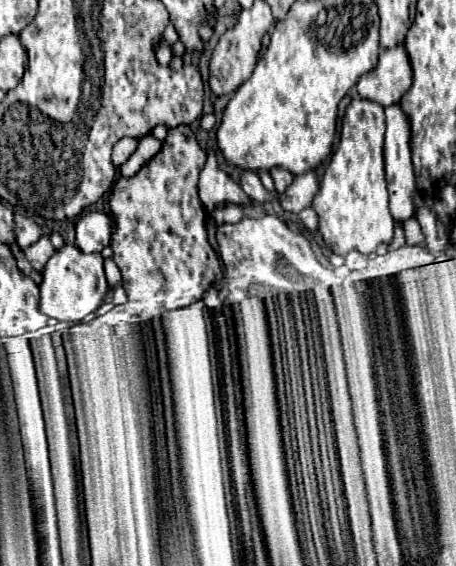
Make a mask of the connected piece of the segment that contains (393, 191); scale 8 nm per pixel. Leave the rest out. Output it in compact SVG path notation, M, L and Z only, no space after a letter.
M398 104L386 108L386 142L384 142L384 168L386 168L386 182L388 182L388 194L390 194L390 212L394 220L404 222L414 216L414 168L410 158L410 124L404 116L402 108Z

